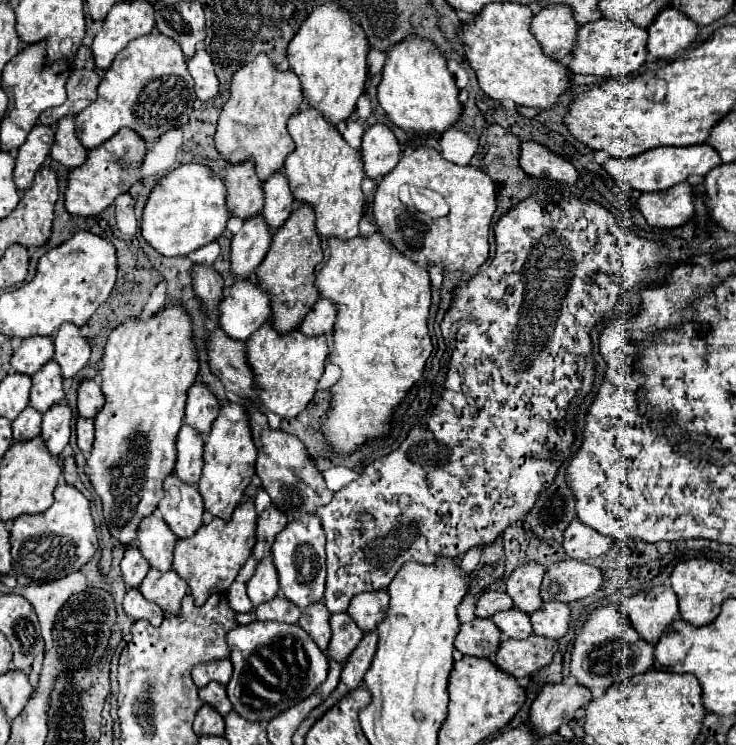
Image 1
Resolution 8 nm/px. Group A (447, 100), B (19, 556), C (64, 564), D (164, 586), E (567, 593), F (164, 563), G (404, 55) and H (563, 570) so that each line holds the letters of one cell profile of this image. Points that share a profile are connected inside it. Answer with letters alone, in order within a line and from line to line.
A G
B C
D
E H
F

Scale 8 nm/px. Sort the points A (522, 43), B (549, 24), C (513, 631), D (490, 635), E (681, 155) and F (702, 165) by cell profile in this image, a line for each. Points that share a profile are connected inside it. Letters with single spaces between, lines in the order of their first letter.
A
B
C
D
E F

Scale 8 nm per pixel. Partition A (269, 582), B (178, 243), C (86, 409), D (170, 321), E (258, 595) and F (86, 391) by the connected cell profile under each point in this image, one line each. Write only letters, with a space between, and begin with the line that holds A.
A E
B
C F
D

